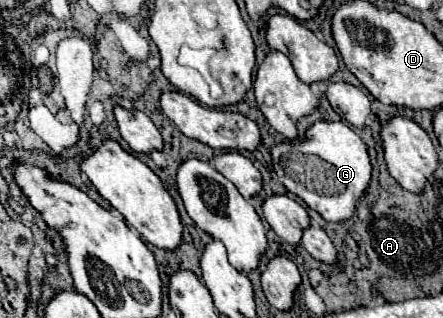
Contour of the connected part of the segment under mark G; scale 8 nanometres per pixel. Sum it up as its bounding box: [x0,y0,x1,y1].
[270,121,372,221]

